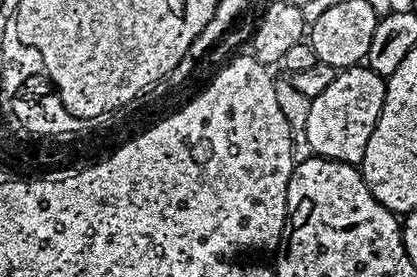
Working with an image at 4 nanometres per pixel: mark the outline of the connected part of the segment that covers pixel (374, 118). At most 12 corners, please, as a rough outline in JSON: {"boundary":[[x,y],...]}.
{"boundary":[[367,65],[338,70],[311,99],[314,156],[359,165],[386,80]]}

